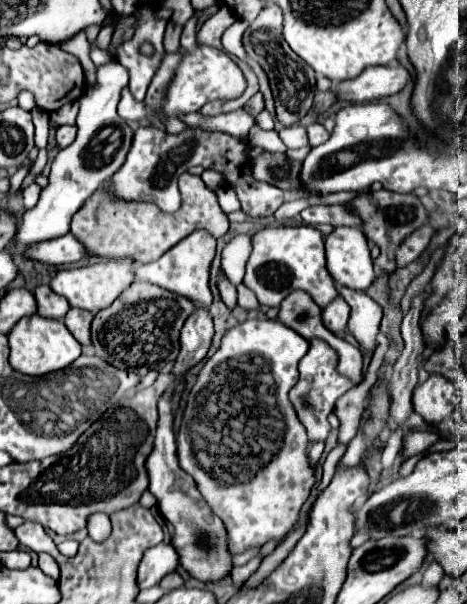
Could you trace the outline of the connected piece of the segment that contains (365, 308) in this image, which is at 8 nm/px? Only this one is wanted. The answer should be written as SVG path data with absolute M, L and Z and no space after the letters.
M336 284L338 294L350 304L350 320L348 330L356 338L356 342L364 350L376 348L376 336L380 332L380 320L382 320L382 308L364 292L350 290L346 286Z

